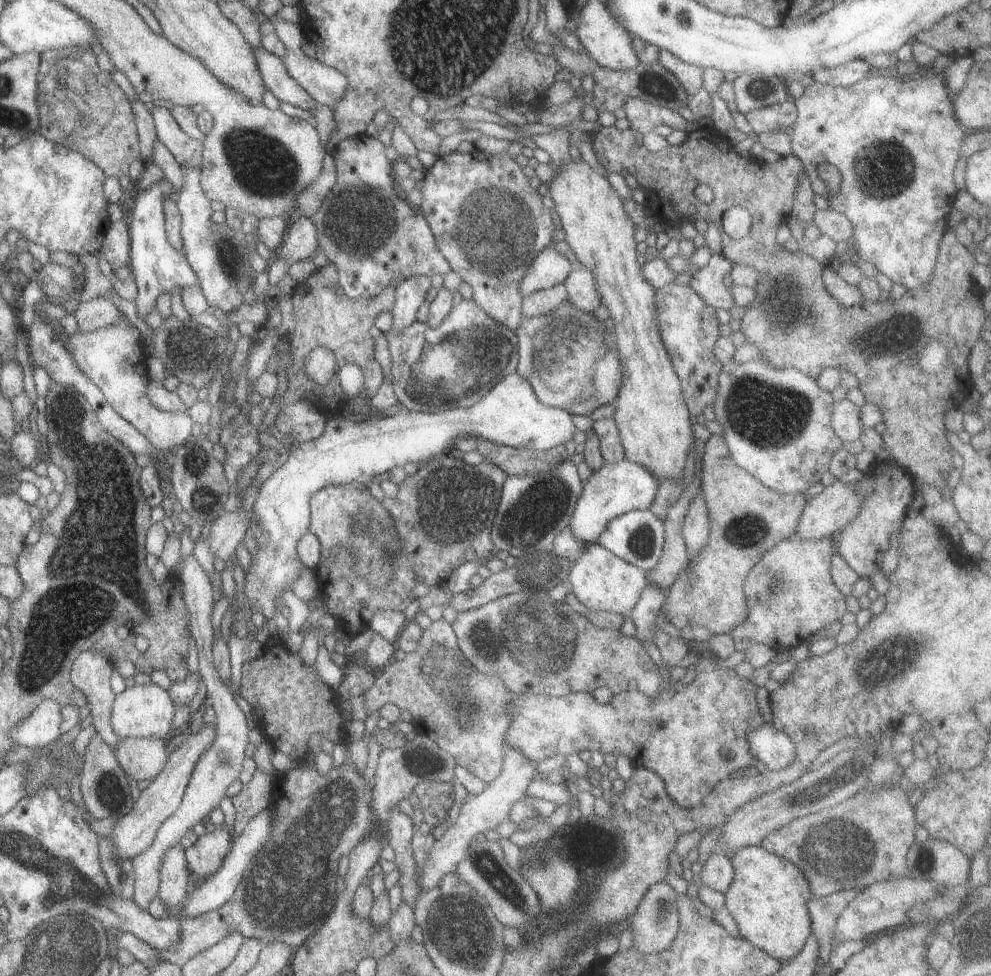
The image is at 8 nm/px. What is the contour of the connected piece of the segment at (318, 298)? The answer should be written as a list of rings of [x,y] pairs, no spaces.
[[[327,264],[320,269],[317,269],[310,277],[303,279],[301,282],[296,283],[293,287],[292,294],[290,295],[291,304],[292,304],[292,320],[293,320],[293,330],[291,334],[287,336],[278,337],[278,341],[274,344],[274,352],[271,353],[271,356],[267,359],[267,364],[265,364],[265,370],[269,368],[269,362],[274,361],[276,372],[278,370],[283,370],[285,378],[287,378],[287,384],[285,384],[285,389],[281,396],[278,395],[278,408],[283,408],[285,405],[300,401],[306,400],[311,404],[319,404],[319,396],[323,398],[335,398],[337,402],[339,400],[344,401],[345,396],[338,384],[336,376],[333,375],[331,380],[325,385],[320,387],[316,385],[313,381],[310,381],[304,373],[303,362],[304,358],[311,352],[314,348],[323,347],[329,349],[336,360],[336,366],[341,366],[347,363],[351,363],[359,366],[363,371],[363,384],[361,385],[359,395],[365,397],[369,400],[375,391],[379,388],[379,385],[382,381],[382,370],[380,369],[379,363],[374,359],[373,356],[373,347],[374,347],[374,338],[369,335],[369,328],[373,324],[375,317],[383,311],[389,311],[394,303],[394,288],[393,285],[385,287],[381,292],[378,292],[375,296],[371,298],[364,299],[352,299],[348,296],[339,294],[339,288],[337,288],[336,278],[337,278],[336,268],[331,264]]]

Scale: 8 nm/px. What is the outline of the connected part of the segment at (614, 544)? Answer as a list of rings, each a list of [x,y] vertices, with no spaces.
[[[633,509],[612,518],[596,540],[604,549],[646,573],[659,560],[664,543],[662,522],[649,509]]]

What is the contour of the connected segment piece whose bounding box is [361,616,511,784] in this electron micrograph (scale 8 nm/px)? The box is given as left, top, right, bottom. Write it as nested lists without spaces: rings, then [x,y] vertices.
[[[448,616],[422,630],[415,650],[402,660],[391,660],[375,674],[374,685],[361,698],[367,716],[386,703],[407,710],[418,732],[428,735],[454,761],[485,784],[502,769],[503,732],[509,726],[505,706],[511,692],[497,675],[480,672],[468,663],[456,645]]]

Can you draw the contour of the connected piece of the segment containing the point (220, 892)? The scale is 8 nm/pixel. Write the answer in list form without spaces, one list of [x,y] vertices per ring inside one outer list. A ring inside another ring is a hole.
[[[265,809],[253,816],[238,835],[232,834],[229,850],[222,858],[223,862],[219,870],[216,870],[206,879],[197,882],[195,890],[186,894],[180,912],[175,918],[192,917],[201,913],[206,913],[207,911],[221,906],[224,902],[227,902],[229,897],[233,894],[235,887],[239,884],[241,877],[246,872],[252,859],[254,859],[256,854],[261,850],[261,846],[265,844],[265,840],[269,840],[271,826],[272,814],[269,809]]]

